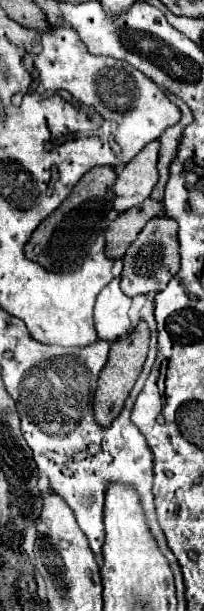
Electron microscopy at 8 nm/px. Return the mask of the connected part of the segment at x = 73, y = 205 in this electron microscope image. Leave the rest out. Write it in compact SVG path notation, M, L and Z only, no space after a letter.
M97 166L91 168L79 182L77 188L69 194L65 204L57 208L49 218L45 218L37 230L33 232L29 244L25 246L25 256L29 260L41 264L49 272L73 272L81 266L81 260L87 256L95 238L105 230L107 214L111 210L113 200L113 182L115 182L113 168Z

